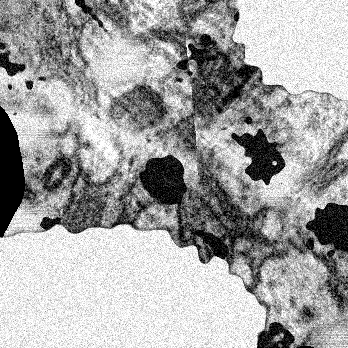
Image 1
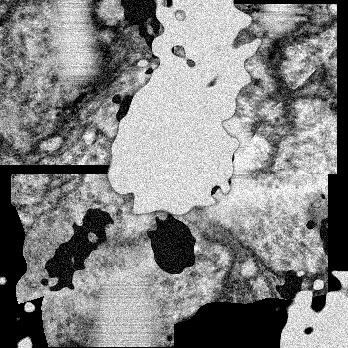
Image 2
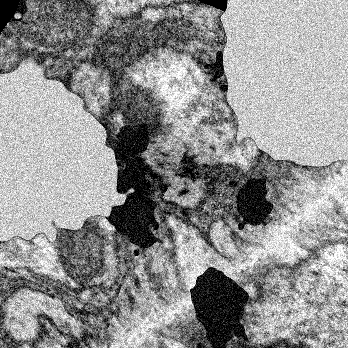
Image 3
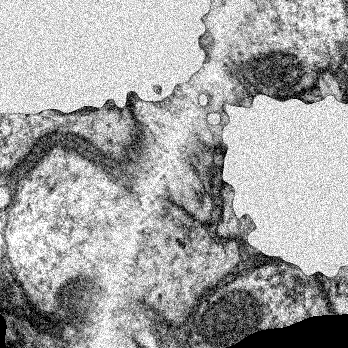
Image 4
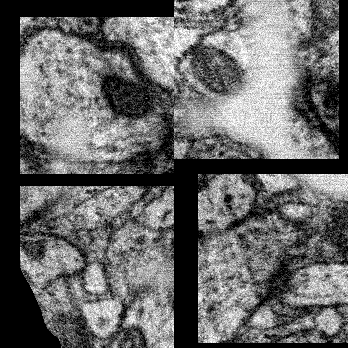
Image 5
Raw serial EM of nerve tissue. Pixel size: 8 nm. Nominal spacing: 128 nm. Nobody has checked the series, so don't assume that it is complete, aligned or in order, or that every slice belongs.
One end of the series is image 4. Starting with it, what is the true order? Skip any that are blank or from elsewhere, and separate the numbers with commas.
4, 2, 5, 3, 1

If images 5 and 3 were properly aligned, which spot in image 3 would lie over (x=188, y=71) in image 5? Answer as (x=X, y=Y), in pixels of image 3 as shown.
(x=99, y=276)

